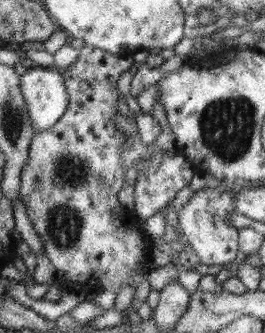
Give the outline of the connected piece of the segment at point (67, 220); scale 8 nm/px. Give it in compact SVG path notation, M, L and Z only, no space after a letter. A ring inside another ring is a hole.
M85 45L79 51L75 64L61 72L69 104L51 130L34 132L29 156L22 168L20 199L35 232L41 238L47 258L57 270L54 279L60 284L61 294L73 292L87 298L97 291L113 290L120 294L121 301L128 303L136 311L143 301L147 301L147 296L153 289L147 281L150 244L153 240L144 238L136 214L130 212L127 206L120 205L117 200L117 193L125 185L127 167L121 159L125 135L113 119L118 113L117 100L120 95L117 80L122 72L131 71L133 64L132 54L114 55ZM141 273L144 279L137 287L131 288L127 278Z

